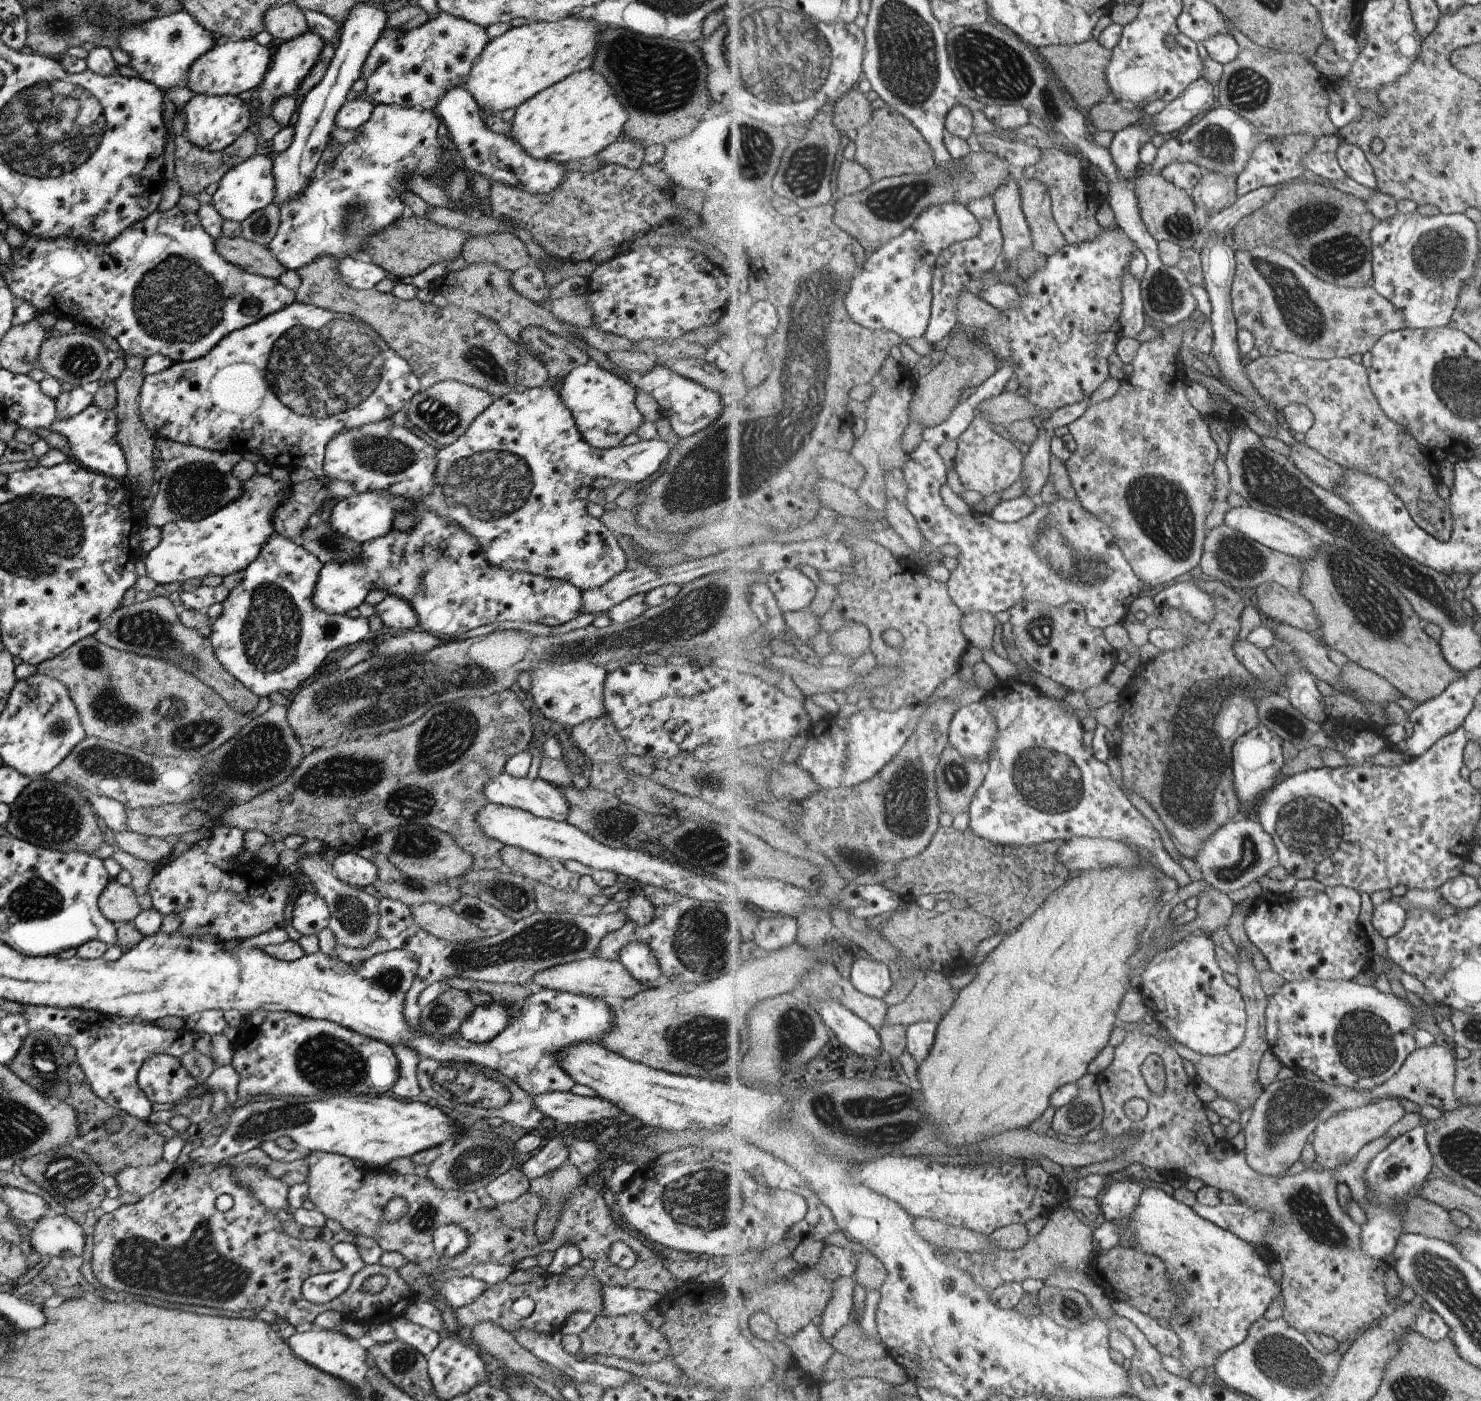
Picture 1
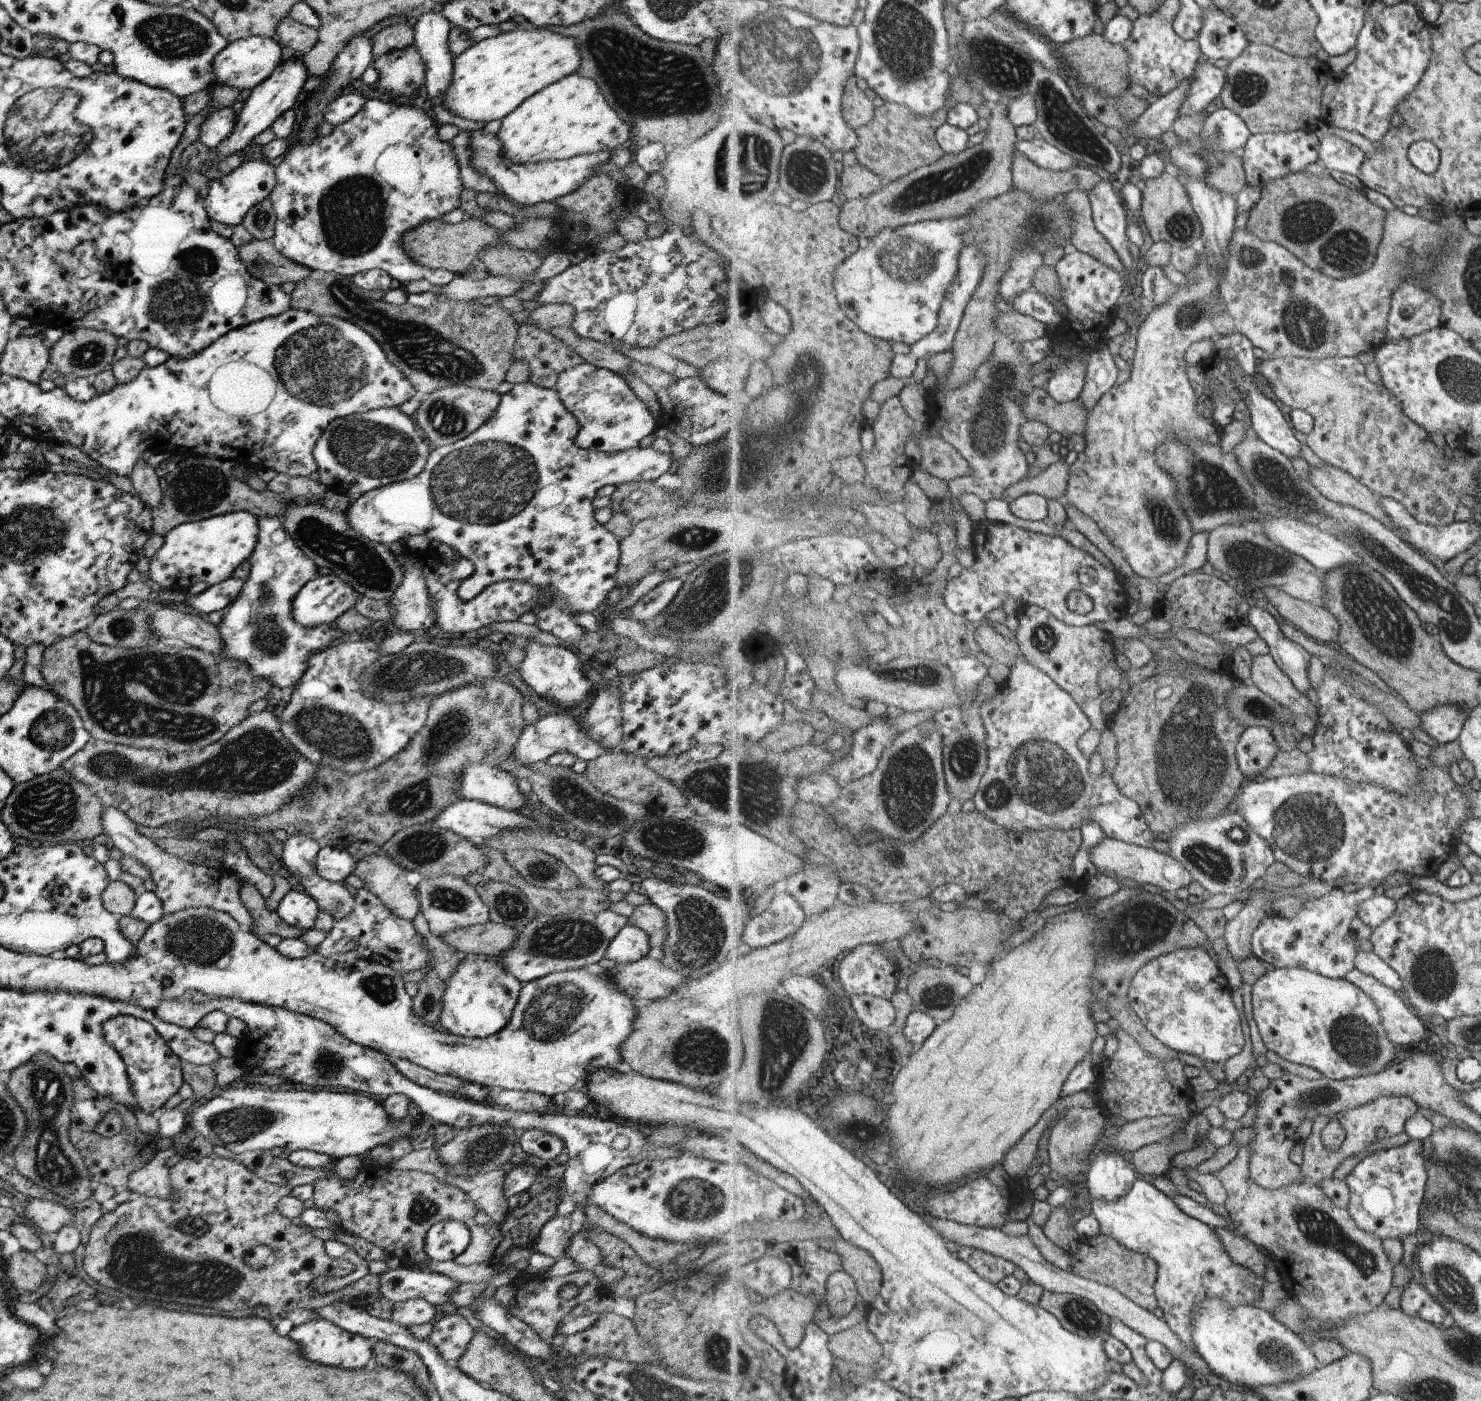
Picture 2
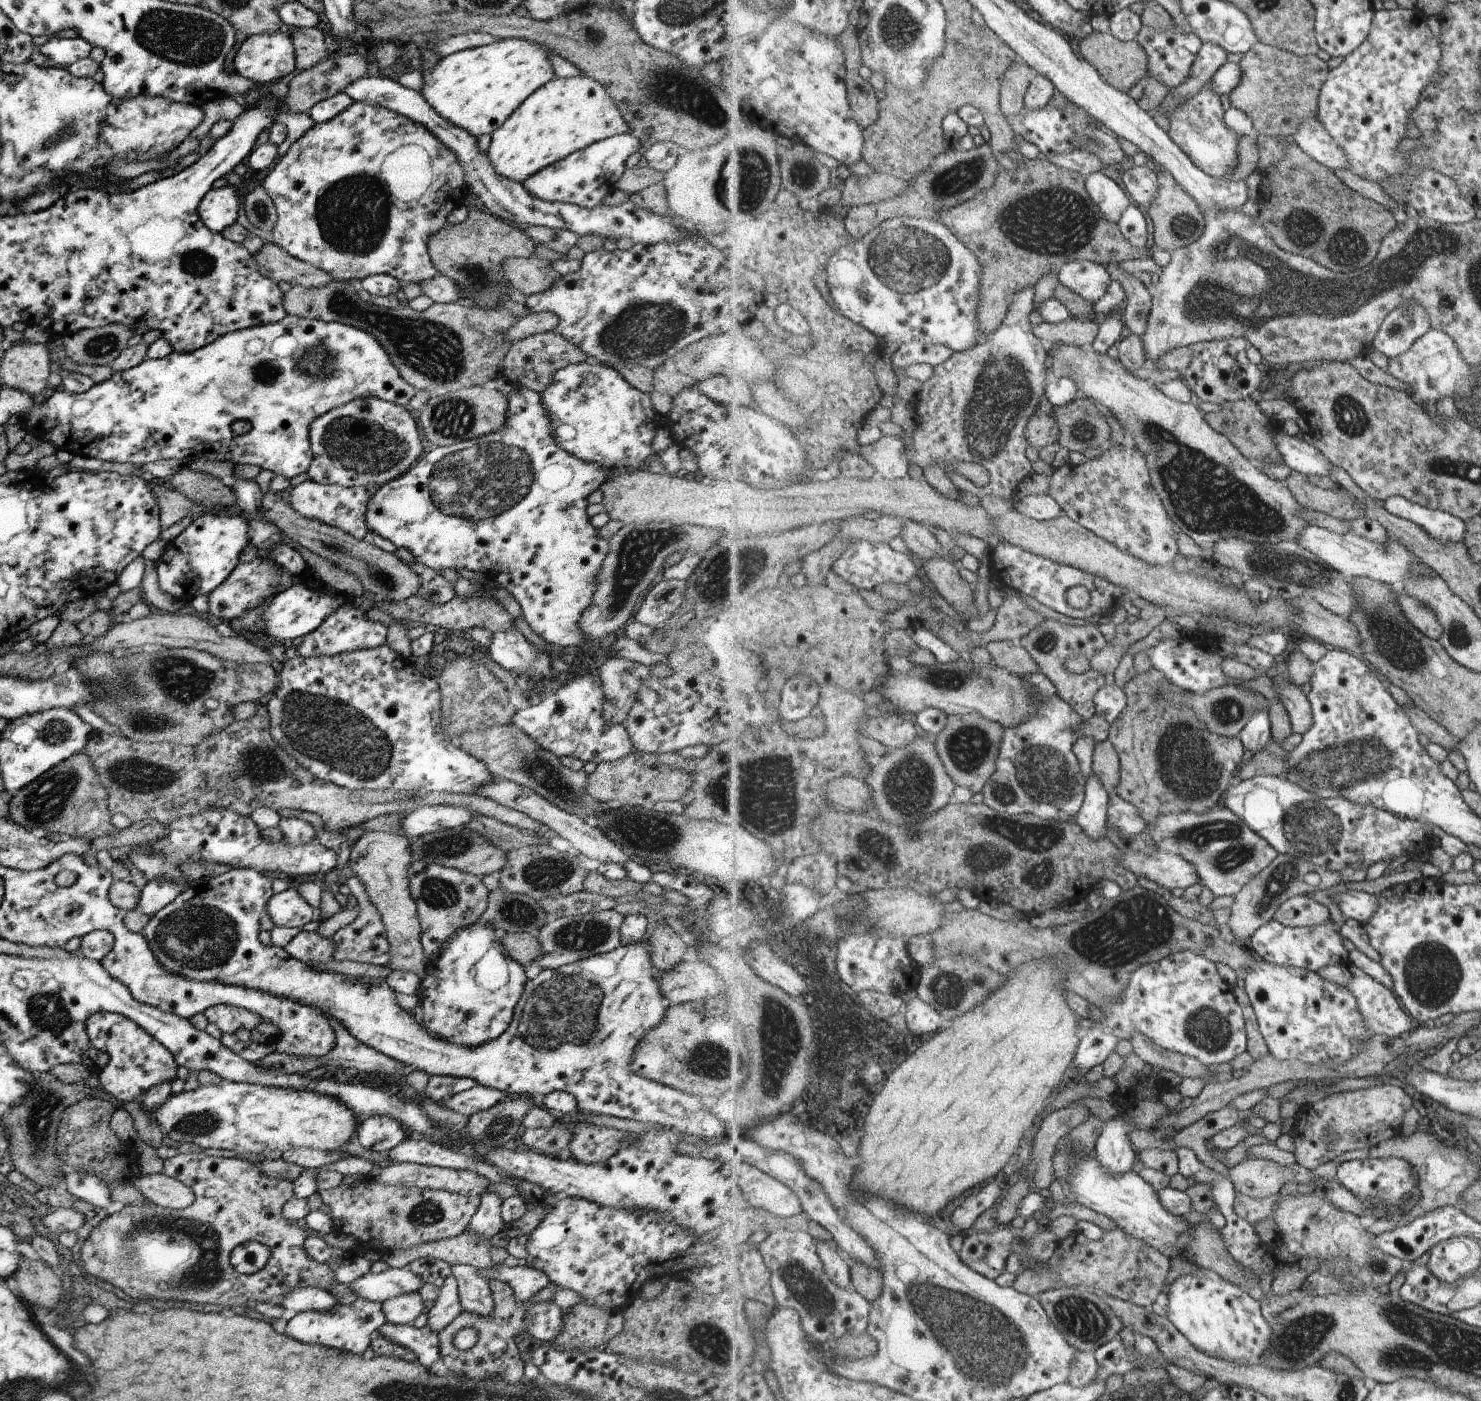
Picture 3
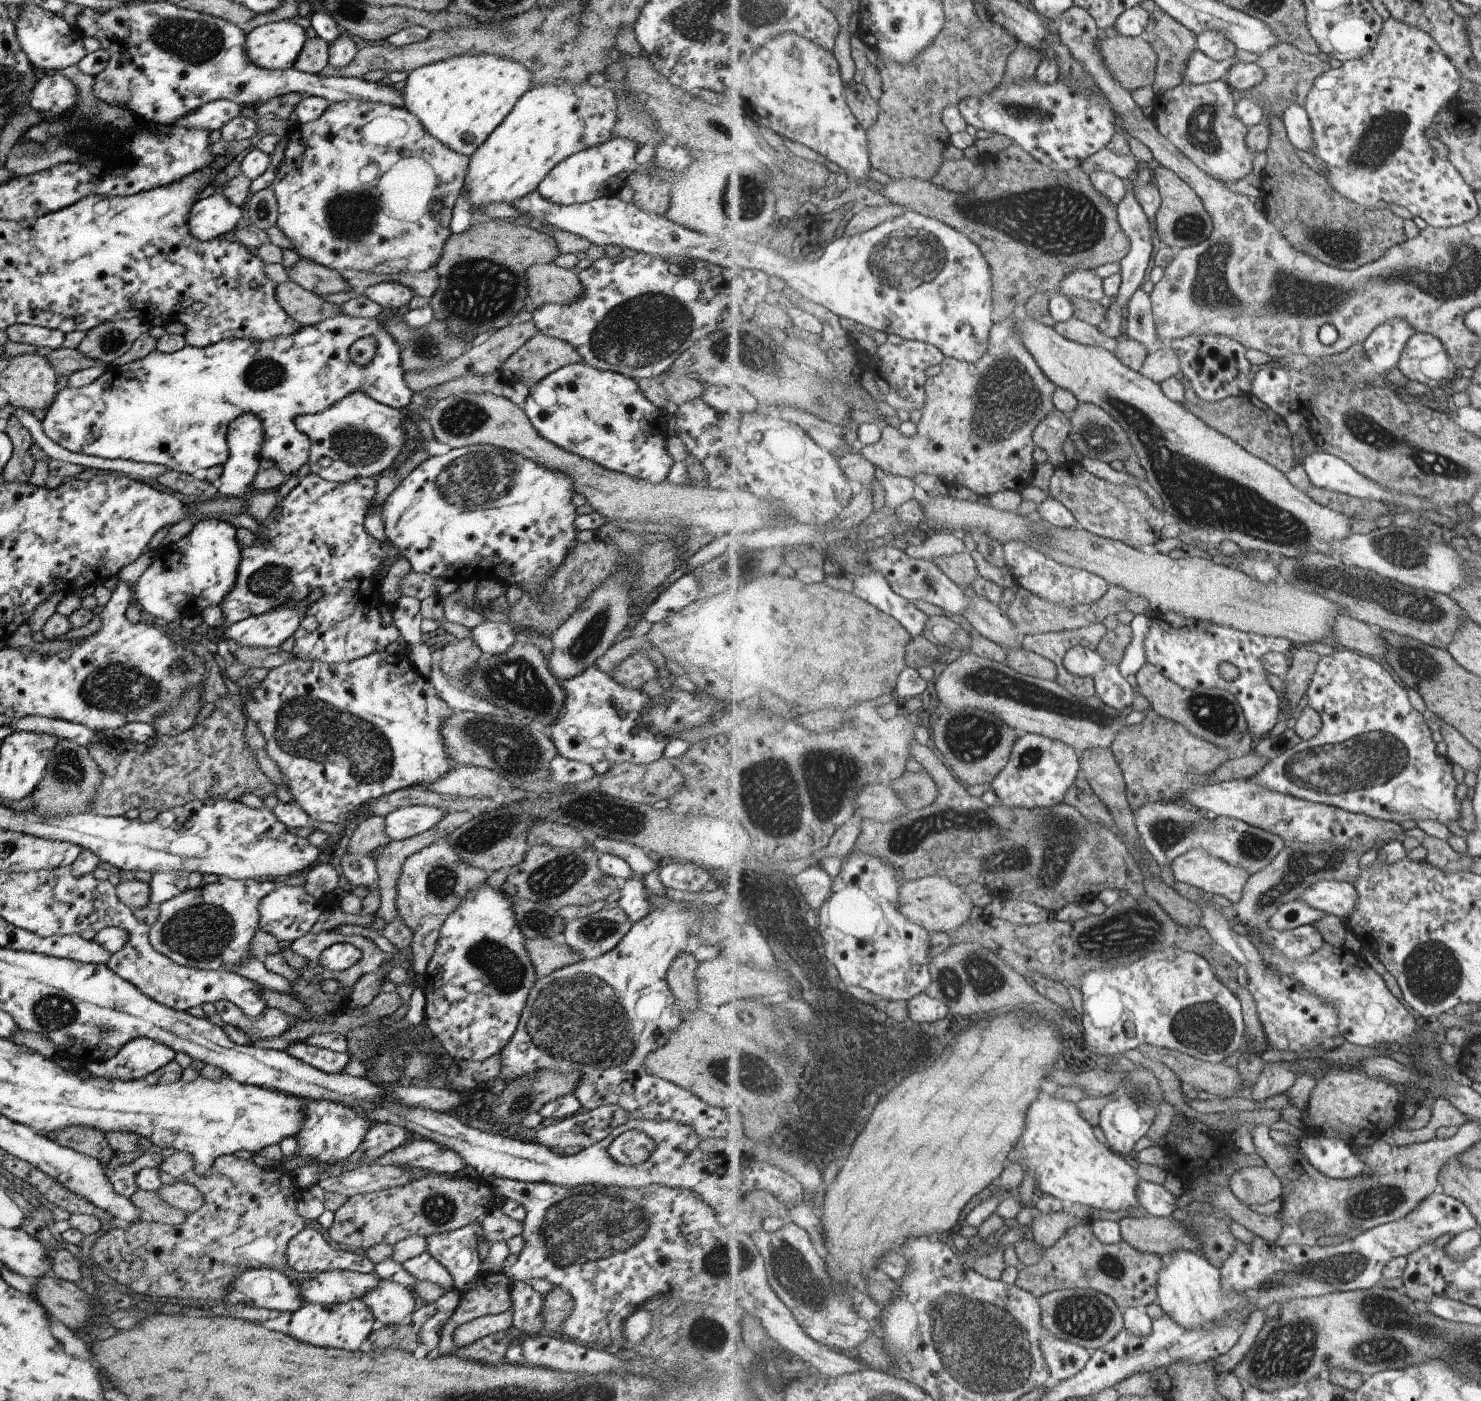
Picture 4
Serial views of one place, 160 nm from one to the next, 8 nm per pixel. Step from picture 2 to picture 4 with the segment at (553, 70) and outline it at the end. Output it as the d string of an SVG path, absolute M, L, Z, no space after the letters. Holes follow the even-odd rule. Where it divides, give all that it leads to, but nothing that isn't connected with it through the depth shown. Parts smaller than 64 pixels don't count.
M481 53L455 55L416 68L407 74L405 86L400 92L404 102L403 108L413 114L431 136L451 150L470 157L509 114L517 99L532 86L532 76L524 64L499 55Z

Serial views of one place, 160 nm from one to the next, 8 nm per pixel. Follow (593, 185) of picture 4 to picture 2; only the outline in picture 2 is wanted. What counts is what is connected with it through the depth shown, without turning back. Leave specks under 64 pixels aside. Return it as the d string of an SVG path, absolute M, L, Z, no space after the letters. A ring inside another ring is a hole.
M482 129L471 131L468 140L469 164L477 173L489 177L496 188L510 200L522 205L554 201L556 198L573 192L587 177L595 174L597 164L609 159L613 150L599 151L590 155L577 155L573 158L536 163L512 163L504 157L500 149L501 141L495 134L487 134Z

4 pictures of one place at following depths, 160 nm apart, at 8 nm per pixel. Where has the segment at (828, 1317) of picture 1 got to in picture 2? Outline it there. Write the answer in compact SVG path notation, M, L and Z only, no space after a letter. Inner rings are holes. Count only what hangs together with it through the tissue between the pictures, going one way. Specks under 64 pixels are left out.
M839 1271L829 1277L826 1299L833 1319L853 1312L859 1298L860 1292L855 1279L847 1271Z

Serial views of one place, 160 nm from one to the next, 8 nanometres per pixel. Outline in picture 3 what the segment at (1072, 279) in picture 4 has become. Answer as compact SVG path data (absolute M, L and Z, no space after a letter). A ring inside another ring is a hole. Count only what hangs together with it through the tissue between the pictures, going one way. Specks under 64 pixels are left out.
M1072 260L1063 263L1058 277L1061 283L1074 290L1077 295L1081 295L1086 305L1097 304L1114 281L1105 264L1092 260Z

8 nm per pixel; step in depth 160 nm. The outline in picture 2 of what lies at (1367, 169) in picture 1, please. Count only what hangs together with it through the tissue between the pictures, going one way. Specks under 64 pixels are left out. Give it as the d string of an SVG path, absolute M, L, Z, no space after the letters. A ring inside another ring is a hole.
M1334 135L1320 139L1320 162L1333 172L1362 179L1360 174L1365 159L1366 153L1351 142Z

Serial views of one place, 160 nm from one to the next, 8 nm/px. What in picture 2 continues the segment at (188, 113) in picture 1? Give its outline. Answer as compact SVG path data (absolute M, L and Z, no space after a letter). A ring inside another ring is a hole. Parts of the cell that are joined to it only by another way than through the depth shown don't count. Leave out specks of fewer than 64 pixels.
M234 106L211 110L199 126L197 140L213 150L232 131L236 123L236 115Z

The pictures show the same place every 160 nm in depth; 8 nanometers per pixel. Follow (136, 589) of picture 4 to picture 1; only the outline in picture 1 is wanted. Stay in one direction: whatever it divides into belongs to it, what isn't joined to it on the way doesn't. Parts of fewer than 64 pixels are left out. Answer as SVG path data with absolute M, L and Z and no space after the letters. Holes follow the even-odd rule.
M255 473L240 484L240 493L213 514L192 521L181 519L160 527L161 540L144 558L146 576L157 584L185 582L207 575L220 577L242 571L257 558L261 547L274 533L274 510L286 501L291 482L275 481L269 475Z

